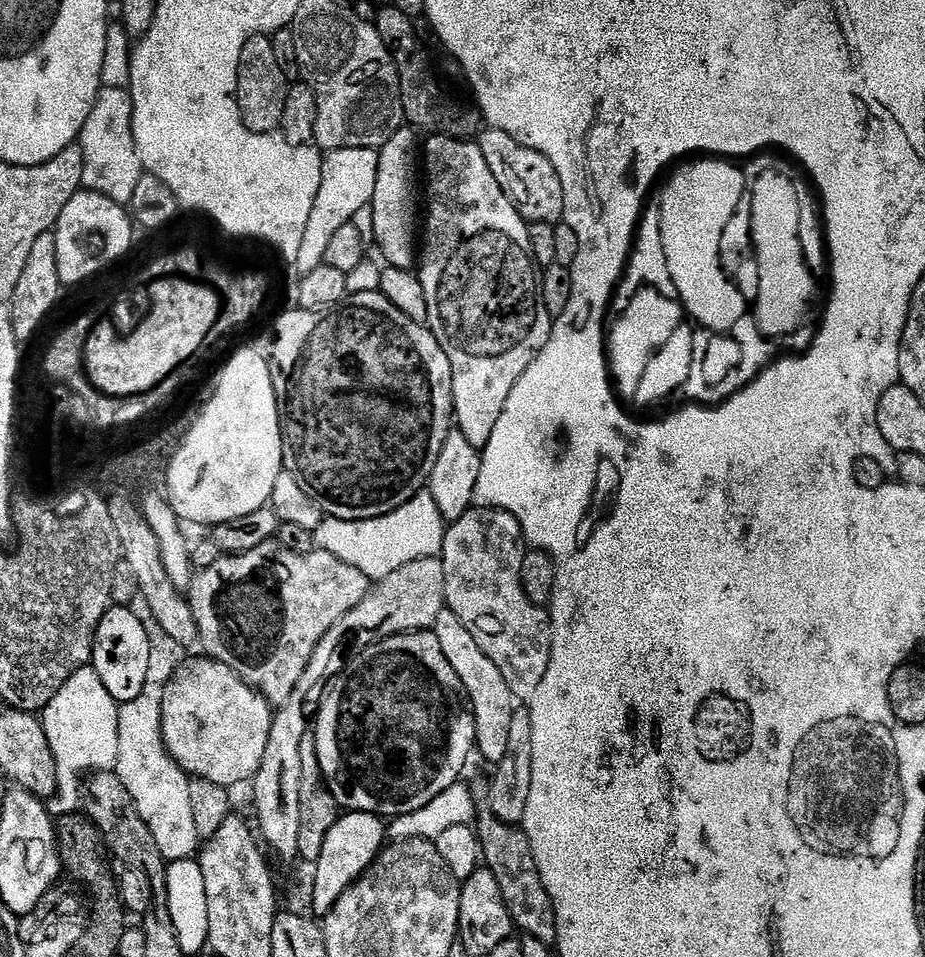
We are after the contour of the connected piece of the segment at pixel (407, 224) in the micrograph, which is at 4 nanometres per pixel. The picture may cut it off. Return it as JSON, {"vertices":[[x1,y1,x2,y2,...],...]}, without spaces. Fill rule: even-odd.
{"vertices":[[405,126,399,128,394,138,390,138,390,142,386,142,378,151,378,182,374,182,374,198,371,202,376,235,374,244,380,247,381,254,388,259,391,267,411,269,418,260,416,168,418,172,422,164,422,140,417,129]]}

